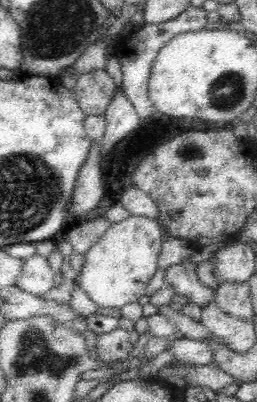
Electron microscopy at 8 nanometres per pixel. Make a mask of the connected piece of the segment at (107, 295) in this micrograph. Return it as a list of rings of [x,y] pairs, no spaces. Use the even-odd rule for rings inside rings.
[[[128,215],[112,223],[100,240],[84,254],[82,270],[74,280],[101,311],[116,312],[124,305],[136,303],[145,296],[148,282],[158,268],[162,231],[156,219]]]

